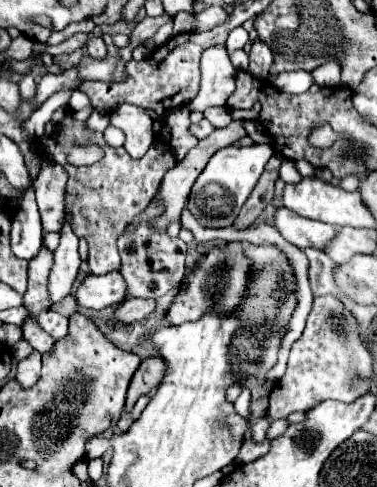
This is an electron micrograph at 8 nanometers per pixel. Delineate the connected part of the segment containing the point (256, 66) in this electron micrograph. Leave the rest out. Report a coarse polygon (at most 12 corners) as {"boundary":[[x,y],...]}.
{"boundary":[[262,39],[250,49],[248,73],[266,79],[274,55]]}

